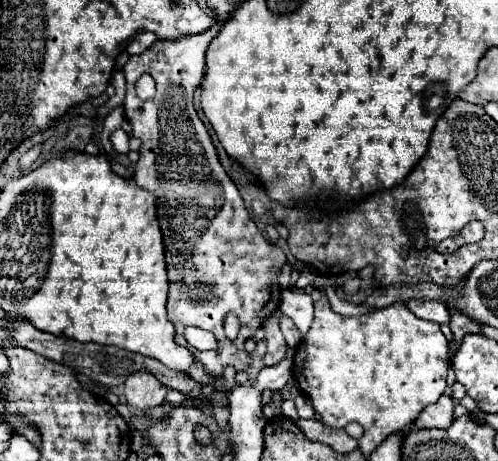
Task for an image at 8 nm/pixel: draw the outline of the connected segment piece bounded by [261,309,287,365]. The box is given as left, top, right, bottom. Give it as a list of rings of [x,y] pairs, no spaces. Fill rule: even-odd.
[[[277,309],[269,319],[267,323],[261,325],[263,333],[265,333],[265,339],[267,343],[271,345],[271,351],[265,353],[265,365],[275,365],[279,363],[279,359],[285,355],[287,351],[287,343],[285,343],[285,337],[281,335],[279,331],[279,317],[281,317],[281,311]]]

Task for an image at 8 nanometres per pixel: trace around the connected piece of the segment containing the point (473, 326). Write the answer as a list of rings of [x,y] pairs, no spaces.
[[[451,309],[451,323],[449,323],[449,325],[451,325],[451,331],[453,331],[457,343],[461,343],[461,339],[463,339],[467,333],[481,333],[477,321],[469,319],[467,315],[463,315],[463,313],[455,311],[455,309]]]

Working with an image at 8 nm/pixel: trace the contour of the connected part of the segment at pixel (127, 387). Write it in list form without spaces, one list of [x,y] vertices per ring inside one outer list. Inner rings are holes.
[[[137,371],[129,375],[123,385],[127,403],[139,411],[147,411],[161,405],[165,401],[167,391],[169,387],[165,387],[155,375],[147,371]]]

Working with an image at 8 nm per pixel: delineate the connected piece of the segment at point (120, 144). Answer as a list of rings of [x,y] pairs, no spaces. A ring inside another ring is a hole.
[[[117,129],[111,133],[111,145],[117,153],[129,153],[129,135],[123,129]]]

